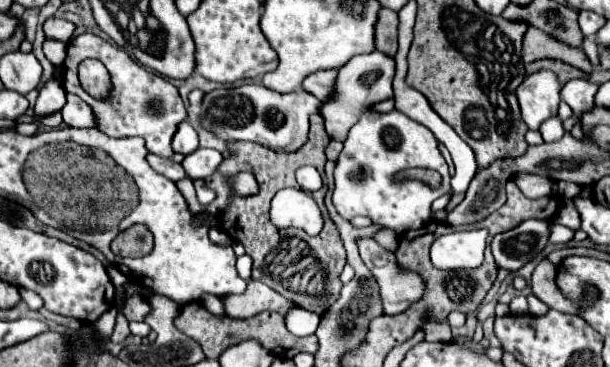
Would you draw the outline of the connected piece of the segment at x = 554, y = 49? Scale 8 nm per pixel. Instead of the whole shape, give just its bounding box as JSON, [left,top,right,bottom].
[522,25,592,73]

